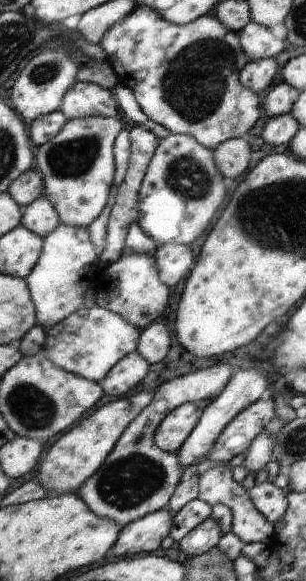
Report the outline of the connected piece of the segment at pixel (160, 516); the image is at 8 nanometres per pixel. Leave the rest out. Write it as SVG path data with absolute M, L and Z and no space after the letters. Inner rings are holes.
M166 507L158 513L146 515L146 519L140 519L136 523L122 527L122 537L118 539L114 553L120 557L154 553L156 549L160 549L162 541L172 535L174 517L176 515Z

